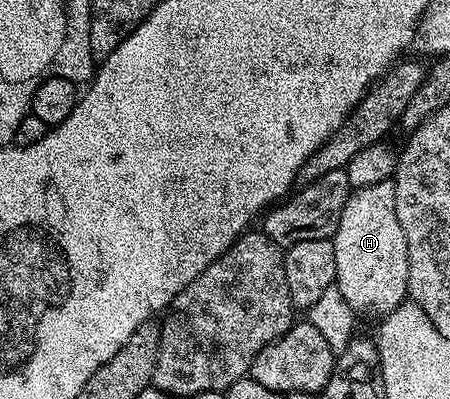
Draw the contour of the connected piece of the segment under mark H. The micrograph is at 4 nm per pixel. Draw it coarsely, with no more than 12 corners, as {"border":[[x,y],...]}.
{"border":[[394,180],[356,189],[333,238],[356,315],[408,300]]}

